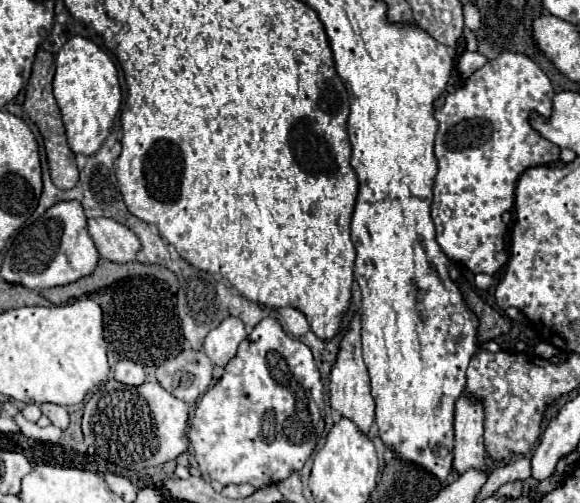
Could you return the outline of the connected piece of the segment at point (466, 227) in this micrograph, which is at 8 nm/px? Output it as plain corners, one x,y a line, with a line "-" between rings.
503,51
485,67
477,69
463,87
449,93
443,107
433,113
439,123
439,131
435,137
435,157
439,163
439,171
433,183
431,203
431,219
437,229
437,243
451,261
463,263
473,273
493,275
507,261
503,241
507,227
501,217
513,207
519,175
529,167
553,165
559,161
561,149
555,147
555,143
543,139
531,125
533,111
543,119
551,115
553,97
555,91
549,77
527,55

